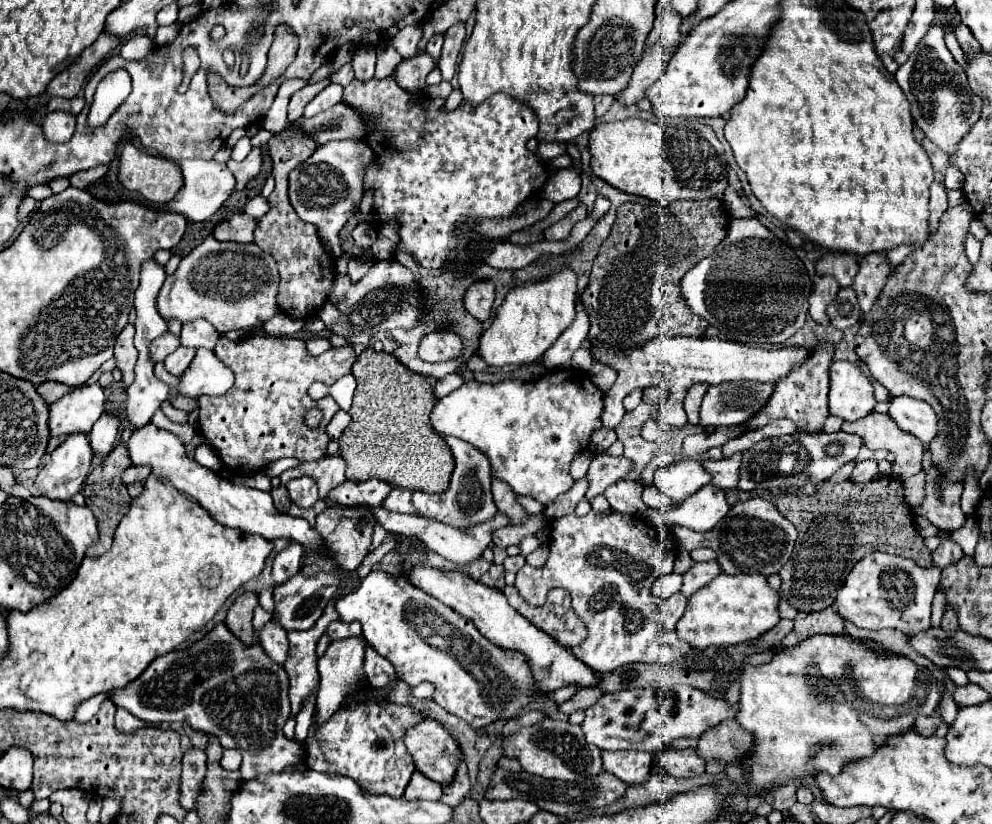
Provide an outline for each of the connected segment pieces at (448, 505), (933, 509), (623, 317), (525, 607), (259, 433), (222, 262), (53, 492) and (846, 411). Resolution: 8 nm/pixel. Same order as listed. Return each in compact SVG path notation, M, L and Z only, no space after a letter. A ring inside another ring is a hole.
M448 435L444 439L448 441L448 447L450 447L450 451L454 455L454 461L456 461L456 469L452 473L450 487L448 487L446 493L432 495L432 497L416 491L412 501L414 501L416 509L418 509L418 515L438 519L438 521L442 521L446 525L452 525L452 527L458 527L458 529L466 529L466 527L488 521L496 513L496 505L494 505L492 493L490 493L492 473L490 473L488 457L482 451L474 449L474 445L470 445L470 443L462 441L462 439L448 437Z
M926 447L924 459L922 459L922 469L926 473L926 495L920 507L912 509L914 515L926 517L940 529L956 531L964 525L964 513L960 511L960 495L962 495L962 485L958 481L946 481L934 465L930 465L930 451Z
M702 199L702 201L674 201L670 205L640 205L640 203L624 203L616 213L616 221L610 237L600 245L600 251L594 259L590 285L580 295L584 309L590 315L590 341L608 341L618 349L632 349L648 339L658 335L688 335L702 337L708 323L702 317L690 313L686 301L680 295L682 277L704 257L708 257L714 247L726 237L728 231L728 215L726 207L718 199Z
M506 585L502 593L522 617L526 617L534 627L538 627L552 639L556 639L562 647L572 649L586 639L586 625L580 617L576 617L570 593L566 593L564 589L552 589L548 593L546 605L542 607L530 607L528 603L524 603L516 587Z
M222 335L214 355L234 371L236 381L226 395L200 399L198 431L216 449L224 465L240 469L244 475L252 475L282 457L314 461L326 455L330 441L326 425L340 407L330 395L314 401L308 395L308 387L314 381L332 385L348 375L356 359L352 345L328 349L322 355L312 357L304 339L296 337L248 335L242 341L230 341ZM312 407L320 407L324 413L322 423L316 429L304 425L304 413Z
M214 237L204 239L202 245L198 245L190 255L186 255L176 273L172 277L166 277L162 291L158 295L158 313L168 319L180 319L182 323L194 321L194 319L206 319L218 329L220 333L232 331L232 329L258 329L264 321L272 319L276 313L280 313L276 295L278 295L278 267L274 257L264 253L254 243L220 243Z
M74 433L74 437L68 437L50 453L48 463L36 477L36 487L50 499L68 501L72 495L82 491L90 473L92 457L94 453L88 435Z
M836 361L830 369L830 413L858 421L874 411L874 385L850 361Z

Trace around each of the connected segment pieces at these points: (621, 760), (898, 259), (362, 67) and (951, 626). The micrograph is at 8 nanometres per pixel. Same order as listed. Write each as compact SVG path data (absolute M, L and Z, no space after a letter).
M602 751L604 771L616 775L618 779L640 785L648 779L650 767L654 761L654 753L646 751Z
M900 245L900 247L894 247L892 251L888 251L888 257L890 257L892 265L900 265L904 261L904 257L910 255L914 249L916 249L916 245Z
M358 49L352 57L354 73L358 75L358 81L368 81L374 77L374 67L376 67L376 49Z
M948 607L944 611L944 617L942 617L942 627L944 631L956 631L958 629L958 619L956 619L956 611L952 607Z

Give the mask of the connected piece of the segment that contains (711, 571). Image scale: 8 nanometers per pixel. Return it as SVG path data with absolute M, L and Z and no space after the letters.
M704 561L704 563L694 563L686 573L684 573L684 583L682 583L682 595L690 597L694 595L700 587L710 583L716 575L720 575L722 569L718 561Z

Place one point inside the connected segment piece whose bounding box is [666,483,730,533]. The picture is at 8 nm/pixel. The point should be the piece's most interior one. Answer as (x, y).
(702, 510)

